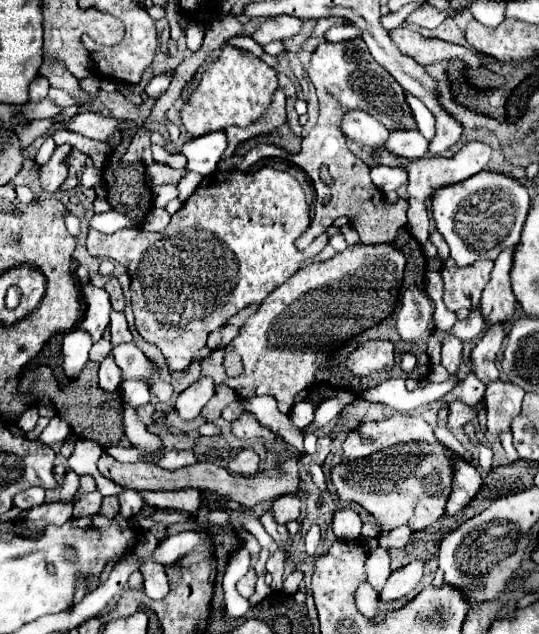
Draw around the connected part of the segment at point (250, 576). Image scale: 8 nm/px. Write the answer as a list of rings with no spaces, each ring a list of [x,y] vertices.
[[[251,568],[239,582],[237,582],[237,590],[243,598],[251,598],[255,592],[255,584],[257,584],[257,572],[255,568]]]

